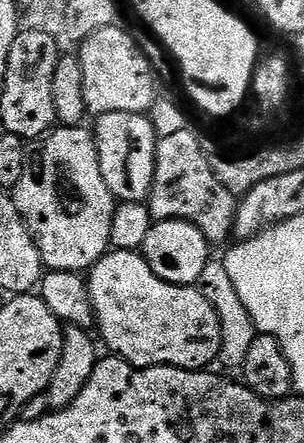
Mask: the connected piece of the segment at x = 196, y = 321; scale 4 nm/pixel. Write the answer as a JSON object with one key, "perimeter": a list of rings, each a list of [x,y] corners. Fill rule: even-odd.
{"perimeter":[[[112,249],[104,254],[102,260],[92,266],[88,273],[88,293],[91,295],[92,309],[96,313],[95,328],[100,329],[99,340],[108,344],[109,354],[121,357],[134,367],[149,369],[155,365],[173,365],[179,369],[204,371],[211,361],[215,362],[222,347],[222,323],[218,311],[200,293],[199,288],[191,285],[166,283],[154,275],[150,263],[143,252]]]}

